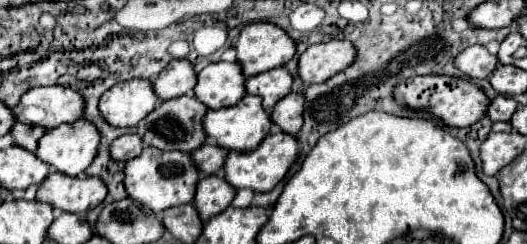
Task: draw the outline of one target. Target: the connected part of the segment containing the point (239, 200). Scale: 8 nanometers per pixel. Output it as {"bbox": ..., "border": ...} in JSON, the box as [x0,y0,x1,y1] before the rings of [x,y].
{"bbox":[224,130,300,208],"border":[[[274,130],[264,138],[264,142],[252,152],[230,152],[224,164],[224,178],[234,186],[236,196],[233,207],[247,208],[250,206],[255,192],[270,192],[294,166],[300,156],[300,144],[294,136],[284,134],[282,130]]]}

